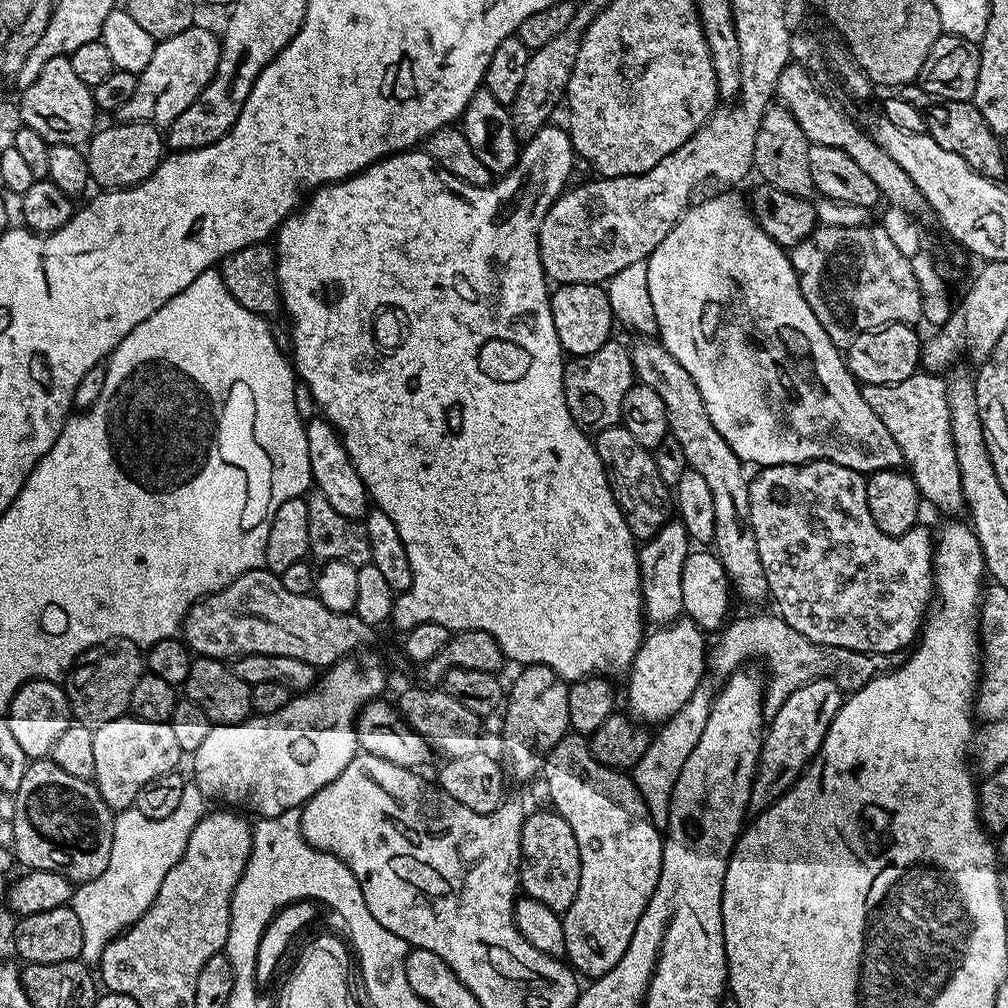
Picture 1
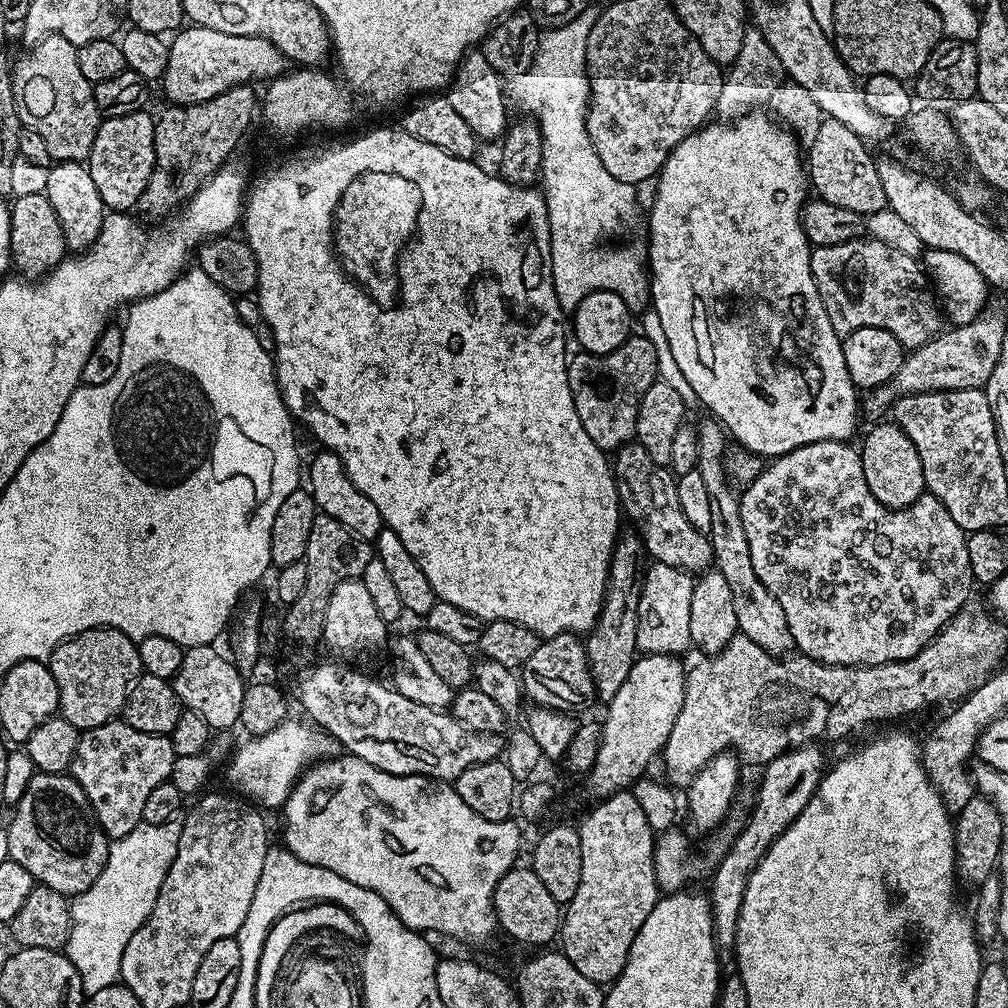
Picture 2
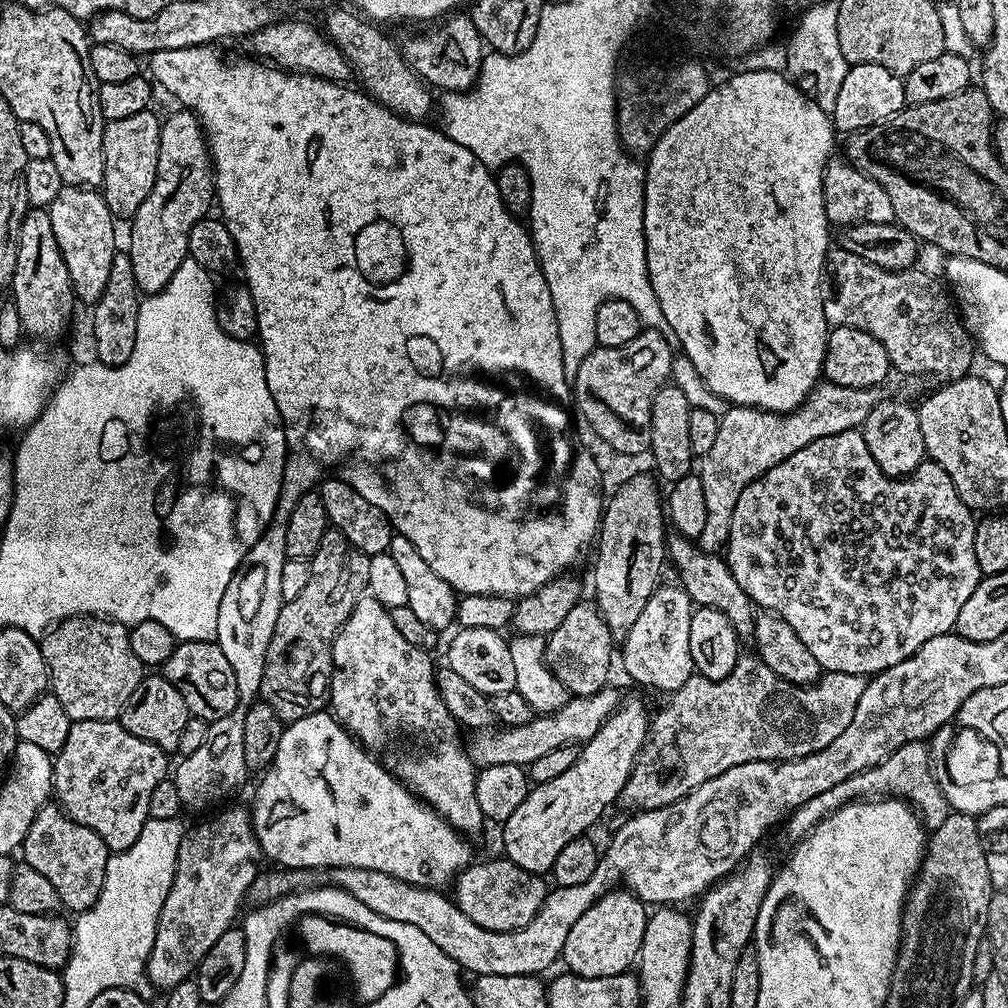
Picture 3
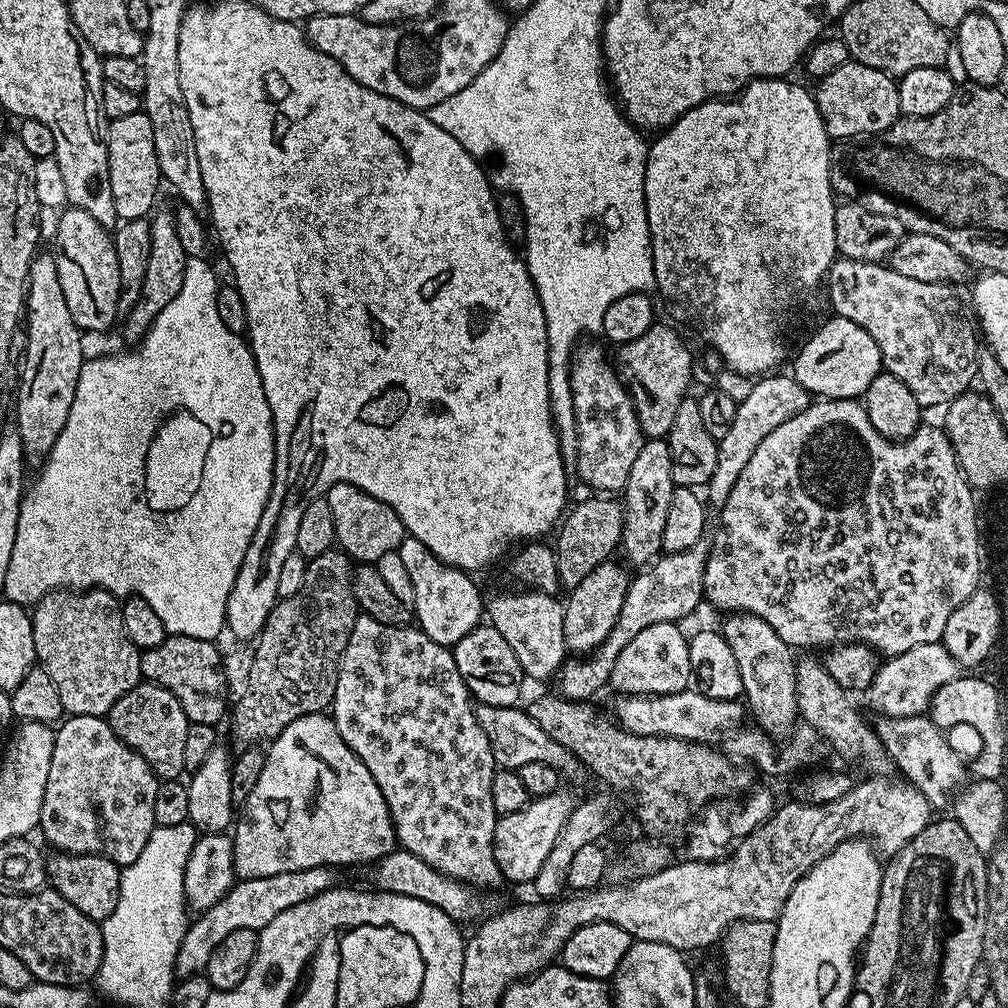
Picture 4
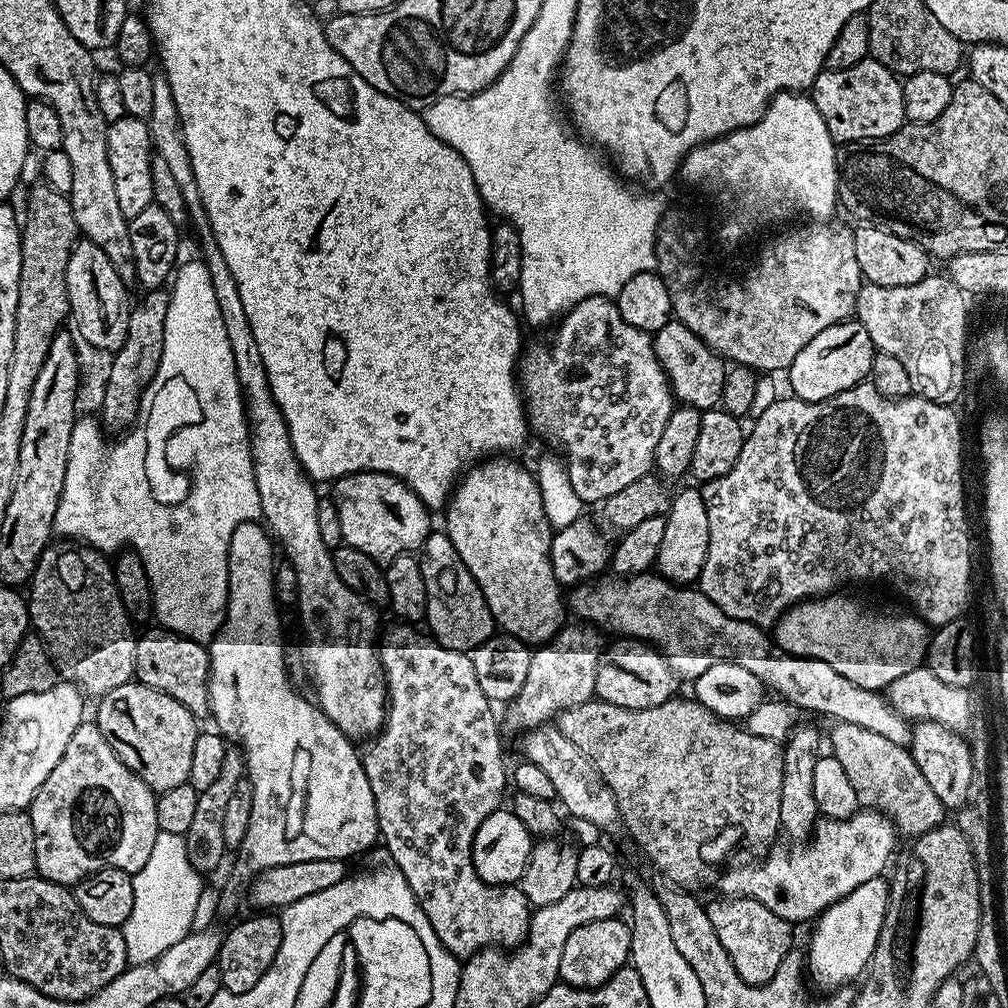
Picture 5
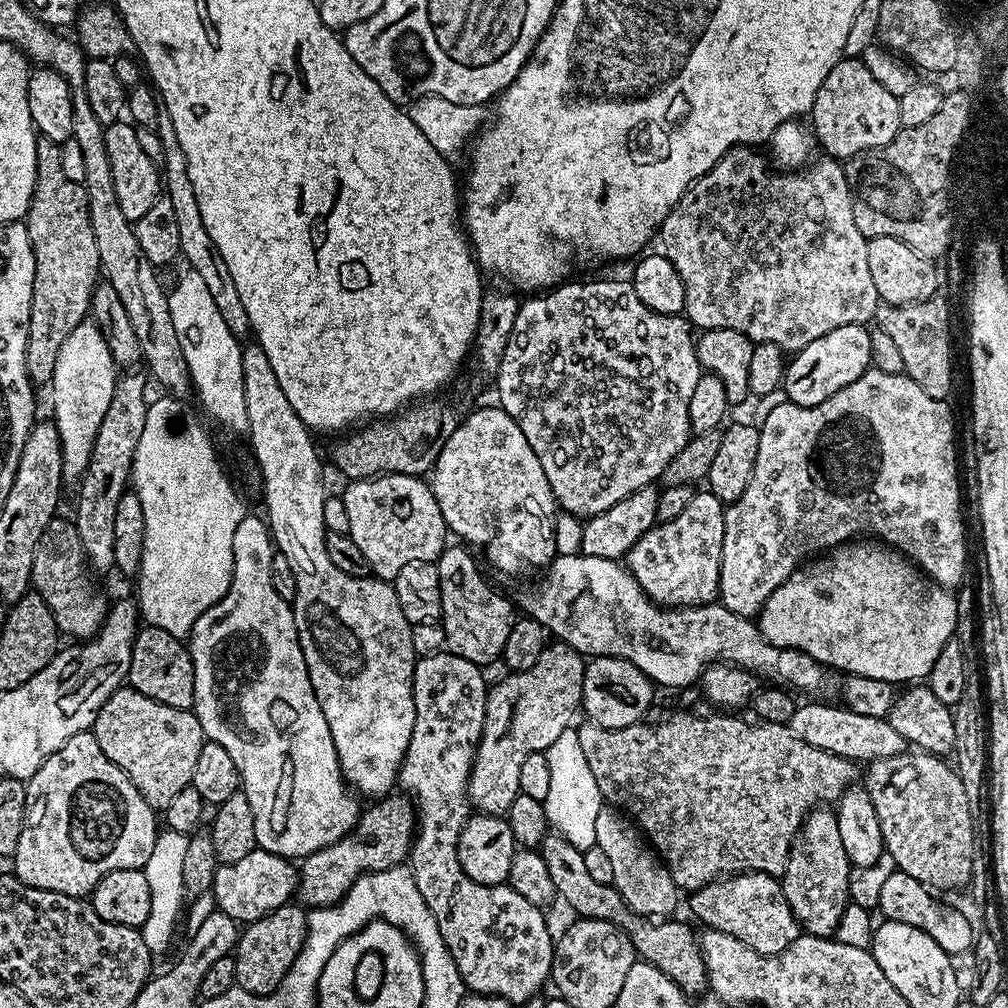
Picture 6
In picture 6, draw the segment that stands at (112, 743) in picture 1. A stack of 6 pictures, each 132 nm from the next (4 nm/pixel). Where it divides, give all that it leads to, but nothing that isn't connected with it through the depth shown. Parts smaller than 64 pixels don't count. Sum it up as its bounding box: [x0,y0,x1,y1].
[10,731,158,898]

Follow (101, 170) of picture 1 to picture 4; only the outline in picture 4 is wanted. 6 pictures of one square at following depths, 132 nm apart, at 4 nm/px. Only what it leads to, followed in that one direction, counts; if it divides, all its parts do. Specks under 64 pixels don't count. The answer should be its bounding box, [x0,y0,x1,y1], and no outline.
[106,110,162,222]

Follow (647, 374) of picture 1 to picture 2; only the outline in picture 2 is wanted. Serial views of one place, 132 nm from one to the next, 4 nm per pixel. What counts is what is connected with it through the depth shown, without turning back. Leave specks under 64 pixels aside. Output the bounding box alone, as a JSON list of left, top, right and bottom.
[695,418,794,657]

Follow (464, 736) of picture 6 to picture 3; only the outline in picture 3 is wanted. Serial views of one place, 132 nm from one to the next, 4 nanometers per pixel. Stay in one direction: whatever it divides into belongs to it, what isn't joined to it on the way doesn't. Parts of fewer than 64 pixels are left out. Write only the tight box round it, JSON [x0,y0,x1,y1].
[330,595,486,838]

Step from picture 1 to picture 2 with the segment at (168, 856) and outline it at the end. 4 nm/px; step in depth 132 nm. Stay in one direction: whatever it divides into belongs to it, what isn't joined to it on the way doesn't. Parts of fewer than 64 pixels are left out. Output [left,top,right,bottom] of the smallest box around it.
[66,821,181,994]

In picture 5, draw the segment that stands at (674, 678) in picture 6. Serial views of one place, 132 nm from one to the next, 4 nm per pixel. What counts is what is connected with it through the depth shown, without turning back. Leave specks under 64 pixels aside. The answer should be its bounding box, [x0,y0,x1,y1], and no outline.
[570,574,912,747]

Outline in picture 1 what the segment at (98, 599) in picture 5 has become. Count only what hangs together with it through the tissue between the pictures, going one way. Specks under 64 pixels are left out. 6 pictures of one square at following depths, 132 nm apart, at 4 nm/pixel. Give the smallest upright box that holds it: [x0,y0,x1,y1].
[66,640,145,730]

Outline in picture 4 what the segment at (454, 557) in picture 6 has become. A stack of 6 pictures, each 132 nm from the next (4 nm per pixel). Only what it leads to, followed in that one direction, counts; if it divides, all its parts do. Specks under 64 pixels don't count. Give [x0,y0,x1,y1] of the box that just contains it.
[398,535,486,646]

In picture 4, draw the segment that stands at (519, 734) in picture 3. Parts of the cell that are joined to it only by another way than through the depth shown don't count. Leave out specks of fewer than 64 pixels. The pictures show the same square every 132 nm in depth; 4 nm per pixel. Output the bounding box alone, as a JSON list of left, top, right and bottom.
[614,690,746,742]

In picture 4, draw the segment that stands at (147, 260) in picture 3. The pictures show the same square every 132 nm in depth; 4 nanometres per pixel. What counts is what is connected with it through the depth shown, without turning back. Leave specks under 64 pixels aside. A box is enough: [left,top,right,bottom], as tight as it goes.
[122,210,189,346]

